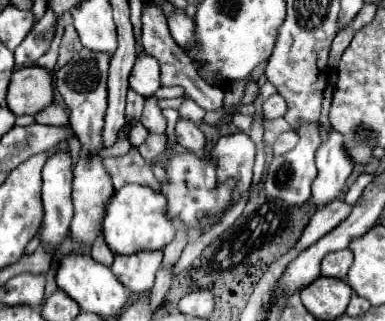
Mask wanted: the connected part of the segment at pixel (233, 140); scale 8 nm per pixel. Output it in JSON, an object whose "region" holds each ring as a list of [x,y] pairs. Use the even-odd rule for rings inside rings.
{"region":[[[238,131],[238,133],[232,133],[232,135],[224,135],[218,139],[216,147],[212,149],[212,157],[216,157],[218,161],[218,177],[220,181],[228,179],[228,177],[236,177],[238,183],[242,183],[244,187],[240,187],[236,193],[234,193],[234,201],[242,195],[242,191],[246,191],[250,187],[250,181],[252,181],[252,165],[254,165],[254,141],[250,139],[248,133],[244,131]]]}

